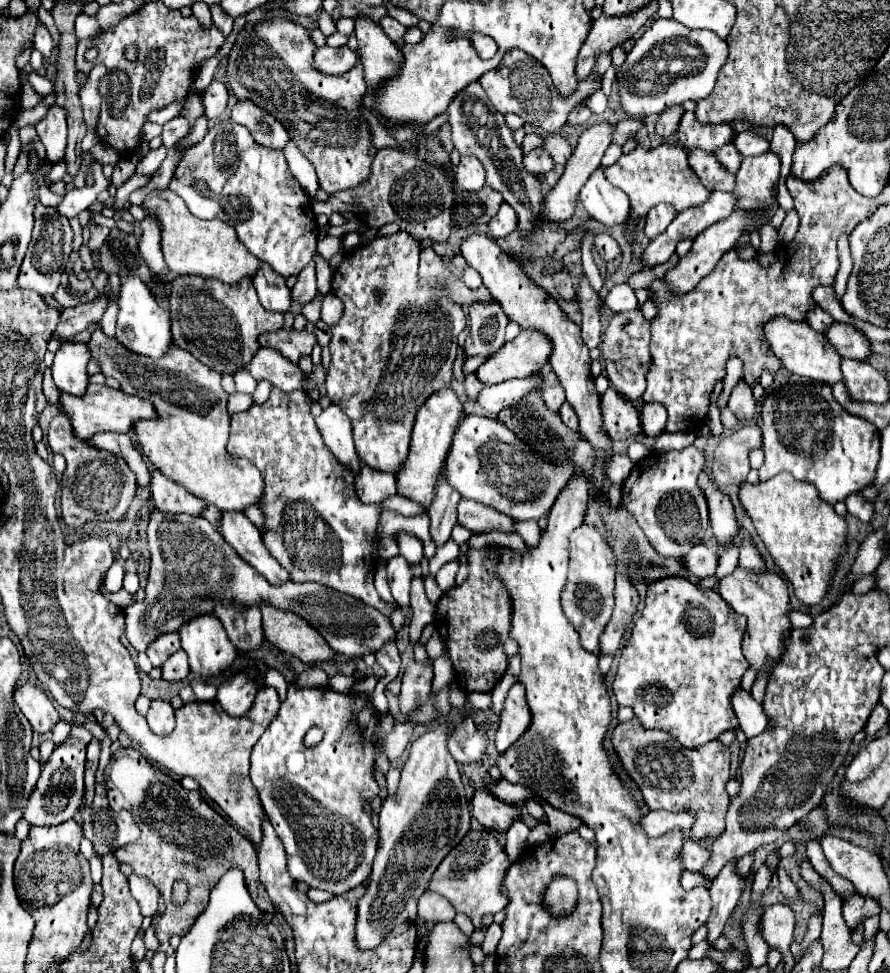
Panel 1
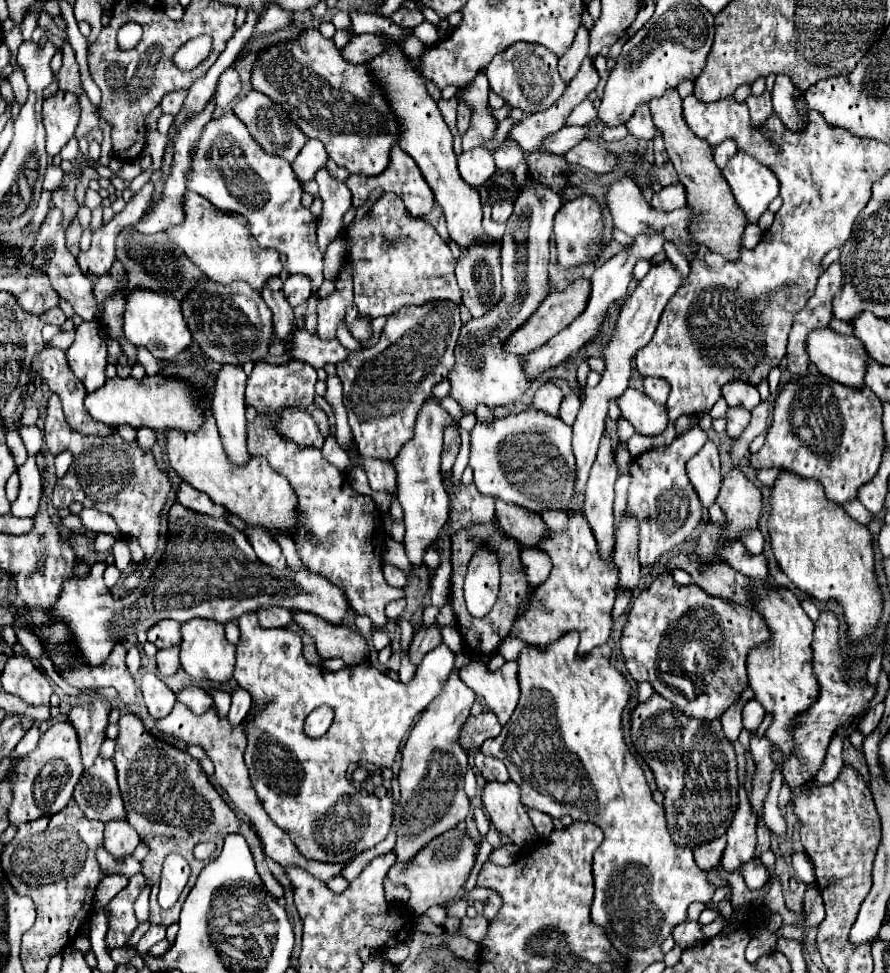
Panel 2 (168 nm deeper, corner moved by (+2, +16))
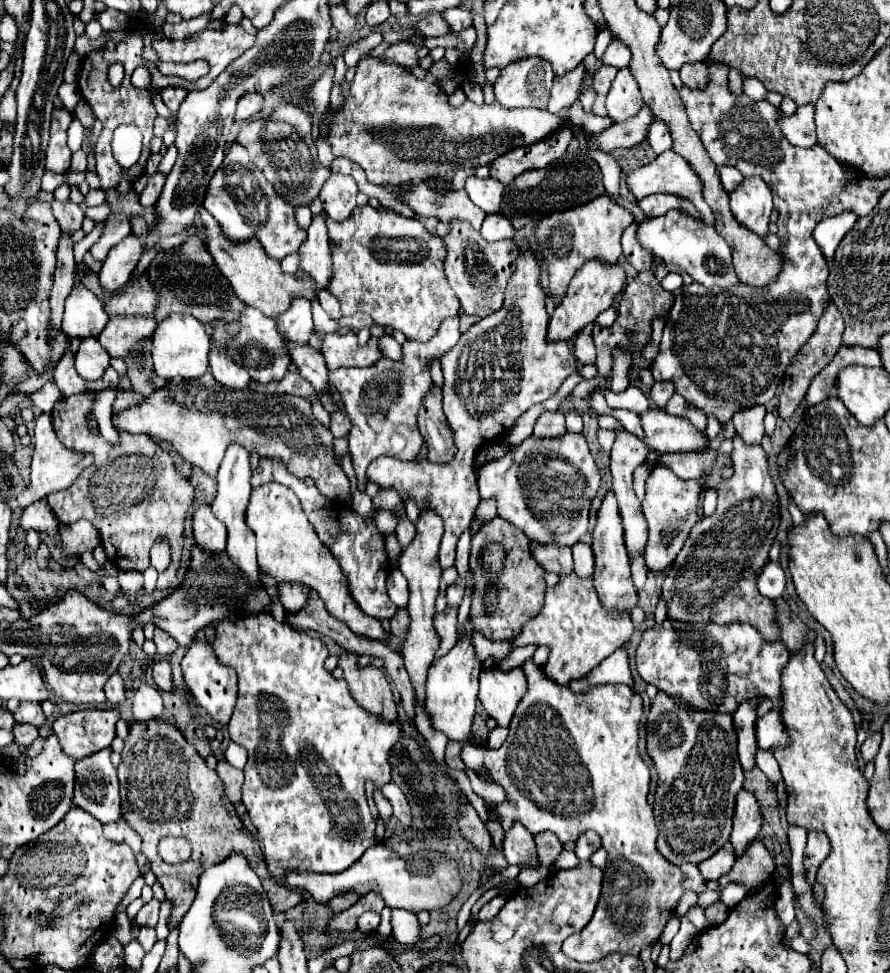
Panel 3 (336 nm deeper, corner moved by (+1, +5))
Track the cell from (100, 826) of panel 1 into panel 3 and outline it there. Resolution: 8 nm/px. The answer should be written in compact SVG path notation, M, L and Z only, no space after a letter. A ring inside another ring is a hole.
M106 747L104 751L96 751L96 755L88 755L88 759L80 759L74 763L76 769L76 791L72 803L86 813L90 813L100 823L112 823L122 817L120 813L120 793L118 793L118 777L116 769L110 763L112 749Z

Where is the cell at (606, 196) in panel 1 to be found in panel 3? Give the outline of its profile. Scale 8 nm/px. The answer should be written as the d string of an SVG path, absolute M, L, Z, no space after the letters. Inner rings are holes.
M672 209L662 217L646 219L638 227L638 241L642 243L644 249L652 251L658 261L682 267L696 283L702 283L706 289L712 289L714 285L722 289L740 285L740 279L732 265L732 249L728 247L728 243L722 237L718 239L714 227L696 221L686 213Z

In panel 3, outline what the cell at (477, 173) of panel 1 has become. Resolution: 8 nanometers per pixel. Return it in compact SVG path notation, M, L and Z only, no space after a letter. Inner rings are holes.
M468 177L466 193L472 199L472 203L478 205L484 213L500 213L502 195L504 195L504 185L500 181L490 177L486 179Z

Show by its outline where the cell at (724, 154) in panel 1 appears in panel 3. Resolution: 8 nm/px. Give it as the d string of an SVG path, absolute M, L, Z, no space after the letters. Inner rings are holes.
M720 167L718 169L718 173L720 173L720 179L722 179L722 185L724 185L724 189L728 191L728 193L732 193L742 181L744 181L744 177L742 177L742 173L740 171L736 171L734 167Z

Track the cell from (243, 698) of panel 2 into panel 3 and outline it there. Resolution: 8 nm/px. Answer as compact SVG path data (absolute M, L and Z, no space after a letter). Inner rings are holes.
M228 743L228 747L226 747L226 761L230 763L230 765L234 765L234 767L238 767L238 769L244 769L244 765L246 765L246 751L244 751L244 747L238 747L236 743Z

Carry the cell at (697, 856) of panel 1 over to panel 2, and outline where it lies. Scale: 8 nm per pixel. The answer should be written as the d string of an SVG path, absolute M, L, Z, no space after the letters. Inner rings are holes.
M719 836L707 844L701 844L699 848L693 850L695 854L695 862L701 870L709 870L713 866L719 864L721 860L721 854L723 854L723 848L725 848L725 836Z

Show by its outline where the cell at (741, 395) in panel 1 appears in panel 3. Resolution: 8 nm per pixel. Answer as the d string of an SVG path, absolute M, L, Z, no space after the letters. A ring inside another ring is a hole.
M762 405L738 411L734 415L732 423L734 423L736 435L742 437L742 441L746 445L754 445L754 443L762 441L762 437L764 437L764 415L766 415L766 409Z

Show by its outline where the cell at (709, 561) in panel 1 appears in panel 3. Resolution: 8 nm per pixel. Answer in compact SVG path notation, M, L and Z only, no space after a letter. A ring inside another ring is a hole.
M768 563L758 575L758 589L768 599L782 597L786 589L786 573L780 563Z

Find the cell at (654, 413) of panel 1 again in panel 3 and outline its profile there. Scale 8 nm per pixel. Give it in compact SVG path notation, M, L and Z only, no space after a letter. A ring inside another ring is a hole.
M664 381L664 383L654 383L654 387L650 389L650 399L664 409L664 405L668 403L668 399L672 397L674 393L674 383L670 381Z

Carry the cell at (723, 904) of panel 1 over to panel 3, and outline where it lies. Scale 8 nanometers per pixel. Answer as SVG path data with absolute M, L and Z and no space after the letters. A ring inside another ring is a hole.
M740 789L736 795L736 811L734 811L734 827L730 833L730 843L734 845L736 855L742 855L746 845L758 837L762 825L760 803L754 793Z

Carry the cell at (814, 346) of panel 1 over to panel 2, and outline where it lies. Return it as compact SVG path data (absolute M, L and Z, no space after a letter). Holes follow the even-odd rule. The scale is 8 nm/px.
M817 328L815 332L807 334L807 354L809 360L817 366L817 370L825 376L829 376L831 380L851 386L851 388L863 388L863 376L865 376L865 366L867 366L867 352L863 350L861 342L851 336L851 334L839 334L831 328Z

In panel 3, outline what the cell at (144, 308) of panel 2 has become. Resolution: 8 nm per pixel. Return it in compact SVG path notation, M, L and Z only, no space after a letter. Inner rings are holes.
M170 315L166 317L154 337L152 337L152 361L158 377L164 379L196 379L208 371L208 353L212 347L212 335L206 331L206 325L194 319L192 315Z

